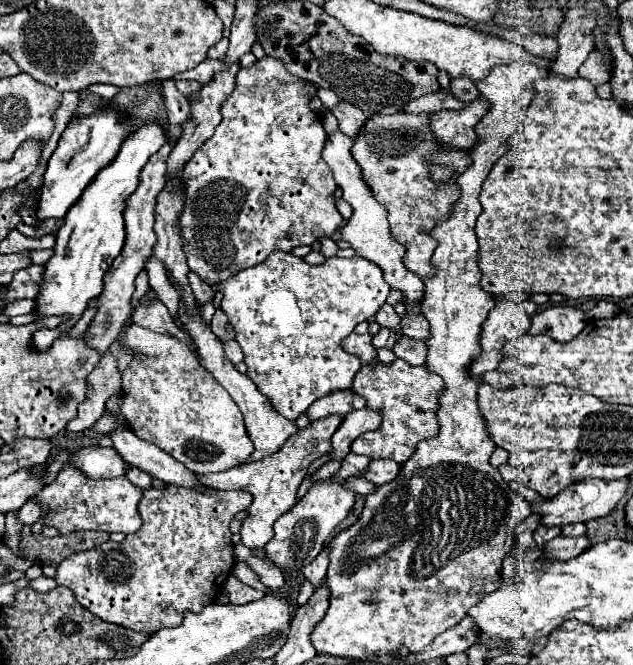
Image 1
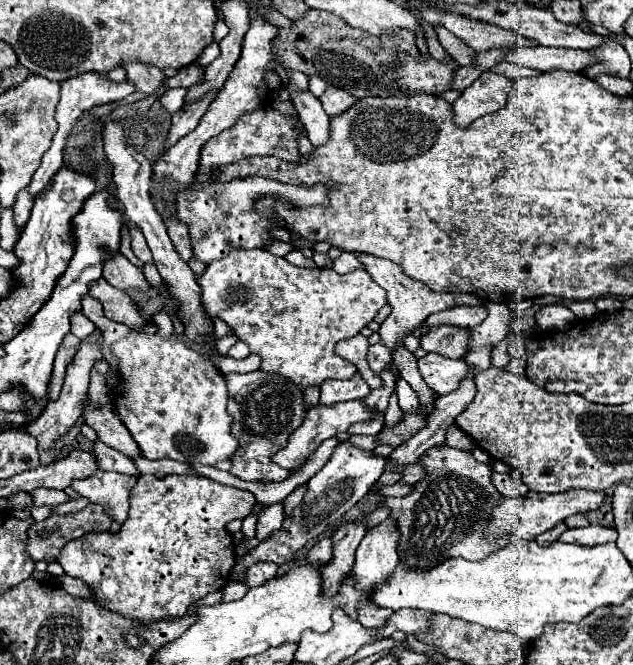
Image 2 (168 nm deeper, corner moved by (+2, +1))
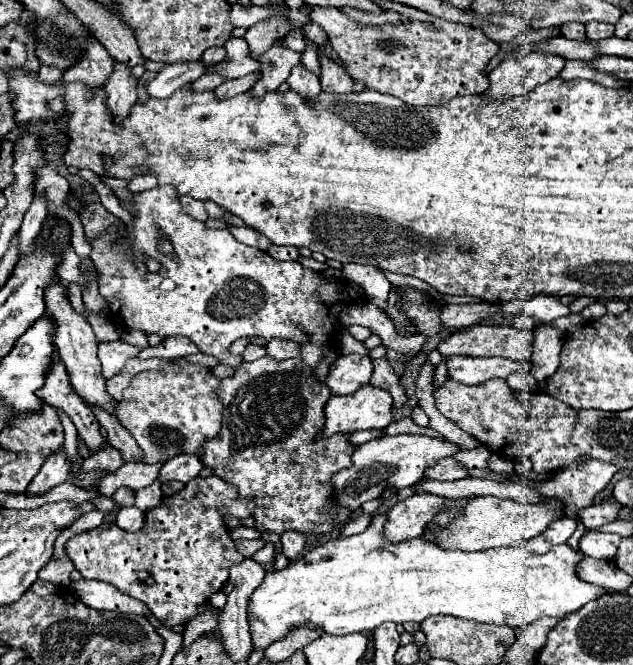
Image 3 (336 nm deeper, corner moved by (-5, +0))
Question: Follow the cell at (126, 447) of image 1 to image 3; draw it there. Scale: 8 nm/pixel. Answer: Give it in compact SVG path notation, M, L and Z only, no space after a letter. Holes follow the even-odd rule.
M56 283L56 287L48 289L46 303L48 303L46 315L52 315L52 319L56 319L56 349L60 353L60 359L66 363L66 369L68 369L70 383L72 383L74 391L86 403L100 405L100 407L104 407L106 411L110 411L114 415L116 403L106 393L106 385L104 385L106 381L104 381L104 377L100 373L100 361L96 357L98 343L96 343L96 337L94 337L94 331L92 331L90 323L80 313L74 311L74 307L70 305L68 299L64 299L64 285L62 283Z

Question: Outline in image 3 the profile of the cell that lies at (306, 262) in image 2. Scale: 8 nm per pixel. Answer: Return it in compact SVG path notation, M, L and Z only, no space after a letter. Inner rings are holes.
M270 245L268 253L274 259L280 259L280 261L296 261L300 257L300 253L298 253L296 247L276 247L276 245Z

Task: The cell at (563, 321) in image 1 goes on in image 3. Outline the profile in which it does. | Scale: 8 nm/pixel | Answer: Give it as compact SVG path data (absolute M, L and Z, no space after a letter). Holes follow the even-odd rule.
M536 295L532 299L526 301L524 305L524 313L530 315L530 317L536 317L540 323L550 323L558 317L564 317L568 315L568 307L560 303L558 297L552 297L552 295Z

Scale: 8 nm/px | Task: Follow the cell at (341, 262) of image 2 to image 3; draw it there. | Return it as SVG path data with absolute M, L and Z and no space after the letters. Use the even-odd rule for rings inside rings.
M344 265L342 267L348 281L358 283L364 287L366 297L370 303L380 307L384 313L388 309L388 293L390 293L390 281L384 277L384 273L376 267L362 267L362 265Z

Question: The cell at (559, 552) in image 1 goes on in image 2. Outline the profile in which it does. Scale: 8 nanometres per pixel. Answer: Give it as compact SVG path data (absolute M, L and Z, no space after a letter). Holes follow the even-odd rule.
M585 526L585 528L575 528L575 530L565 530L559 538L561 542L567 544L581 544L581 546L595 546L595 544L607 544L617 540L617 530L615 528L605 528L605 526Z

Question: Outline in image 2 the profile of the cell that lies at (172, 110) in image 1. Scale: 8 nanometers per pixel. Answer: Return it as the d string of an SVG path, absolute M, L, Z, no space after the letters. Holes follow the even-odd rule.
M131 62L125 68L127 68L127 80L133 82L135 92L139 92L139 94L155 96L161 90L161 86L165 84L165 80L167 80L167 76L155 66Z

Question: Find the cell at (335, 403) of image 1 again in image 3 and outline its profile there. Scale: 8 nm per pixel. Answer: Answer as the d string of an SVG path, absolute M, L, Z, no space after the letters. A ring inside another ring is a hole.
M340 355L336 367L330 367L326 385L336 395L350 395L358 387L366 385L372 375L372 361L368 355Z

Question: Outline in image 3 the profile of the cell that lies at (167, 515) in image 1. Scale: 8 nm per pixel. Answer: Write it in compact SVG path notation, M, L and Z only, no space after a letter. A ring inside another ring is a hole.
M196 477L182 491L146 511L144 527L138 533L128 533L116 523L100 525L70 537L66 553L84 579L96 577L142 601L166 627L186 625L198 615L198 607L224 587L230 567L244 561L224 527L224 513L242 519L252 511L252 499L240 499L230 483L218 477Z

